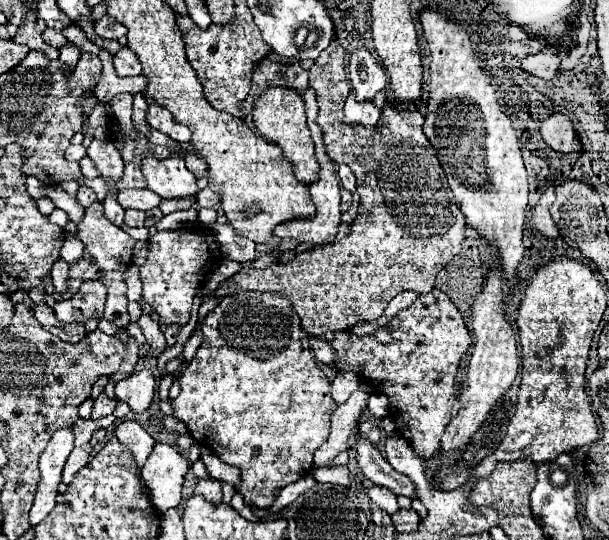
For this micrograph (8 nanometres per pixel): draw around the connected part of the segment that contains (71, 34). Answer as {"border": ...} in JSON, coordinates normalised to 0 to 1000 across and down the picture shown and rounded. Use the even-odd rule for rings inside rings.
{"border":[[[115,44],[112,56],[102,59],[108,67],[108,74],[115,74],[118,81],[125,81],[131,89],[131,96],[144,96],[144,100],[161,100],[167,89],[161,89],[154,78],[144,74],[144,67],[125,48],[125,44]]]}

